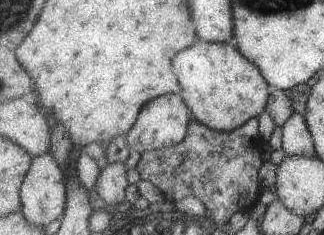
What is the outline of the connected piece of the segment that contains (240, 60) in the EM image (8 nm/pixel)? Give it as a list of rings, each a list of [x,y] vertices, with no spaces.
[[[197,42],[177,56],[174,60],[182,84],[181,96],[190,106],[193,118],[219,132],[231,132],[267,112],[273,87],[239,48],[228,43]]]

